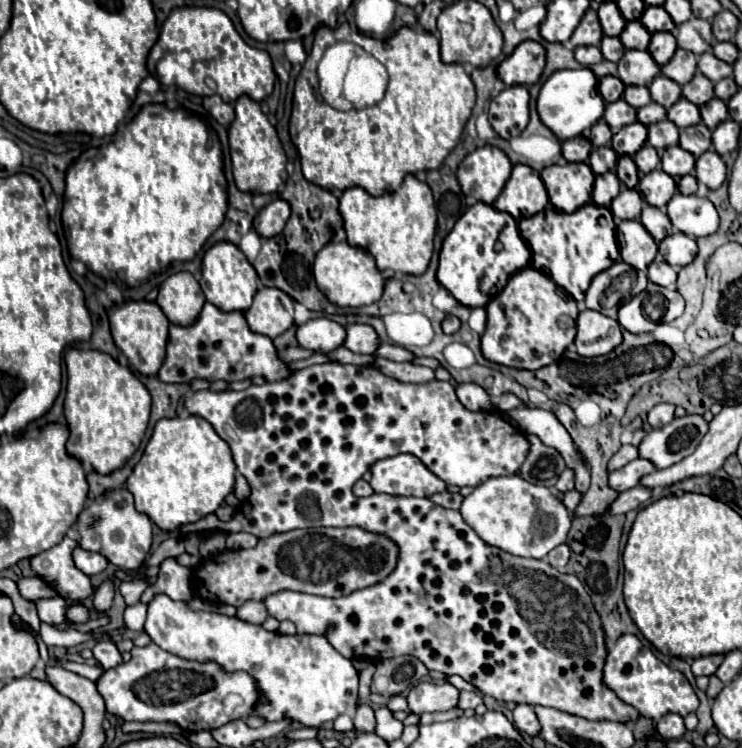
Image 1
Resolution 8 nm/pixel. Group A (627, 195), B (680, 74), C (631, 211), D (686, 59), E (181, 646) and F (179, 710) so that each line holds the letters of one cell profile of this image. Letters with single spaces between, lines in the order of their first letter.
A C
B D
E
F

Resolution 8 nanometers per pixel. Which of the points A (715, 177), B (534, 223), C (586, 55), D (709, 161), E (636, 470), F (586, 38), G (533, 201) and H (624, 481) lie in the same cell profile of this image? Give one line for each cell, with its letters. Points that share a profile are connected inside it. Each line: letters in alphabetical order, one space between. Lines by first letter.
A D
B
C
E H
F
G

